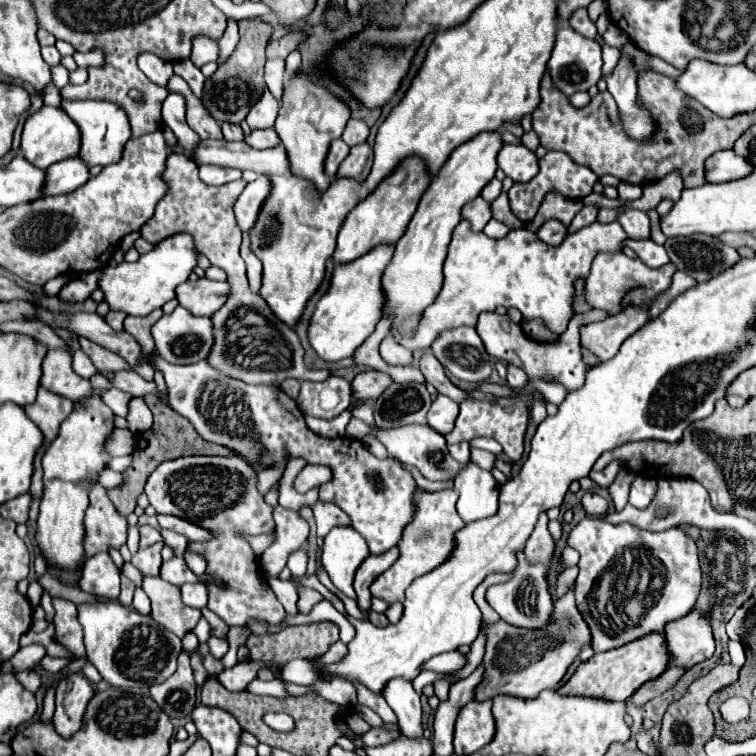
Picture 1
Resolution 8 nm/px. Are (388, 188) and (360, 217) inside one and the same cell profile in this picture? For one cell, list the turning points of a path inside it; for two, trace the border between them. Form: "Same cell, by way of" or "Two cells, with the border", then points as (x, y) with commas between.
Same cell, by way of (375, 201)

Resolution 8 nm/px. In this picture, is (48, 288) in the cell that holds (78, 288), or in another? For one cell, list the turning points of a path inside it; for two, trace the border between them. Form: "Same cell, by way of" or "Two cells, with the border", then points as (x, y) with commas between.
Two cells, with the border (58, 295), (59, 291), (74, 276)

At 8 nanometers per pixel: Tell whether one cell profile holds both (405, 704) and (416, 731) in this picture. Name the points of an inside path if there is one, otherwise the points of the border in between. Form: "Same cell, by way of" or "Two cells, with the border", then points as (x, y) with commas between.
Same cell, by way of (414, 722)

